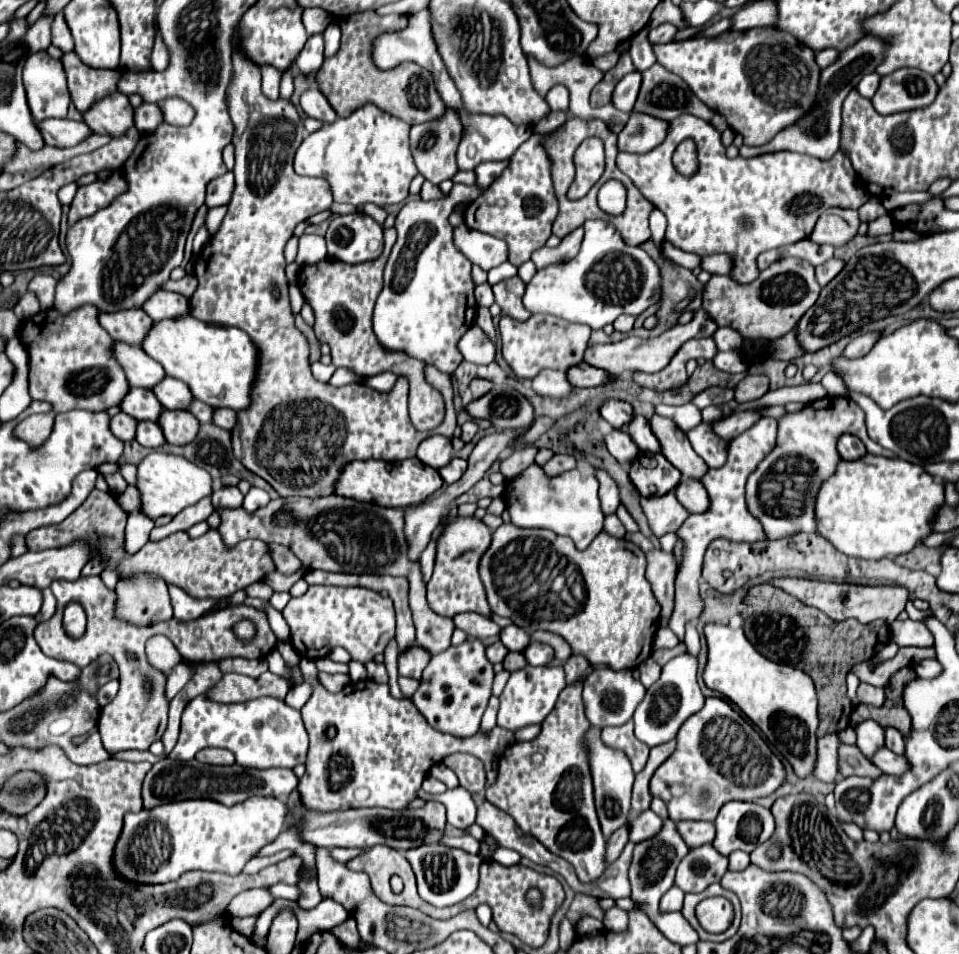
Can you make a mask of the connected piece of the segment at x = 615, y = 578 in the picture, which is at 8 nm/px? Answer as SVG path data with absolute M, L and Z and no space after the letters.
M502 524L500 528L494 530L492 534L492 542L488 546L488 550L482 554L480 558L480 580L484 582L484 588L486 588L486 598L488 598L488 604L490 604L490 610L498 616L504 616L504 618L510 618L518 628L526 630L528 634L536 632L536 630L546 630L546 632L552 632L552 634L558 634L562 636L570 648L572 648L572 654L580 654L584 656L590 664L600 664L600 666L608 666L612 670L632 670L636 668L638 664L642 664L642 660L646 660L650 656L650 646L652 646L652 638L654 638L654 632L658 630L658 616L660 616L660 606L652 594L652 588L644 576L646 572L646 558L644 558L644 552L634 546L632 542L628 540L618 540L606 532L600 532L598 538L592 542L592 546L588 546L584 552L578 552L576 546L572 544L570 538L564 538L564 536L558 536L554 534L552 530L522 530L514 524Z

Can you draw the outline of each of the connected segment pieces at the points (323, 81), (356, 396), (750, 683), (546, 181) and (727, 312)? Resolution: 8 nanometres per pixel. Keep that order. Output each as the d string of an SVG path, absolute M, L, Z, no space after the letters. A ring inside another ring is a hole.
M366 10L344 18L340 24L342 24L340 50L336 52L336 58L326 58L320 72L316 74L320 92L328 98L330 106L336 110L340 118L348 118L352 110L358 110L364 104L374 104L380 110L408 122L410 126L444 116L446 108L434 88L434 80L428 74L428 70L414 64L402 64L394 70L382 72L372 62L372 56L370 56L372 40L384 32L396 32L404 28L406 16L400 16L400 14L378 16L376 12Z
M234 36L234 78L228 88L228 110L232 122L236 126L236 136L232 144L236 148L236 188L232 202L228 204L228 212L220 230L210 238L206 248L200 252L200 264L204 268L194 268L198 278L198 288L190 298L190 314L200 318L208 324L220 326L236 326L244 330L258 348L258 358L262 364L256 368L256 382L252 386L252 406L248 410L236 412L238 418L236 426L231 431L231 441L234 456L250 472L264 478L282 498L290 496L306 496L306 498L320 498L330 496L334 492L334 484L342 472L342 468L352 460L384 460L396 462L416 456L416 448L422 440L432 434L452 436L456 428L456 410L452 404L452 378L446 372L436 370L434 366L424 368L424 378L434 386L446 402L446 418L444 422L430 430L418 432L414 430L408 418L408 378L398 376L394 388L390 392L376 392L368 388L364 382L346 384L344 388L334 388L330 384L318 382L310 372L308 362L308 342L304 334L294 326L294 316L288 302L288 282L286 282L286 260L284 260L284 244L292 236L296 224L304 222L316 212L328 210L332 204L332 192L324 178L308 178L298 176L292 168L294 152L298 150L300 142L304 140L304 124L292 104L276 104L268 100L260 92L260 68L244 58L236 48ZM272 290L278 290L278 296ZM320 400L324 406L330 408L278 408L290 406L300 402Z
M706 624L704 636L708 644L708 662L702 674L704 684L732 700L792 764L800 778L812 774L816 764L816 728L820 722L812 678L800 668L776 664L764 658L746 640L742 630L732 630L722 624Z
M532 134L520 150L510 158L506 170L490 184L490 188L472 202L464 212L466 224L470 228L500 238L508 244L508 260L514 266L520 266L530 260L532 252L542 248L552 234L552 222L558 214L558 200L554 196L552 178L550 178L550 158L542 148L542 136ZM474 214L474 220L472 220Z
M784 258L760 272L752 284L738 284L728 276L712 276L704 288L702 308L718 326L734 328L742 338L780 338L796 326L820 296L820 284L814 276L814 266L802 258Z

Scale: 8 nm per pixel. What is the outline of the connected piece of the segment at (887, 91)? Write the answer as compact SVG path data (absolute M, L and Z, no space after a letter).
M900 68L882 76L872 104L878 114L894 114L932 104L936 92L938 86L930 74L914 68Z

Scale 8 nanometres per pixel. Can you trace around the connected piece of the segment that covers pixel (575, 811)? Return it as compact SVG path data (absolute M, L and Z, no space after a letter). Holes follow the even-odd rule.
M582 682L566 686L554 710L542 722L538 738L514 742L502 752L496 782L486 786L486 800L510 814L522 832L534 836L552 854L568 860L582 882L592 882L606 868L606 838L596 818L588 754L582 746L590 722L584 716L580 694ZM534 754L540 754L538 764L534 764Z

